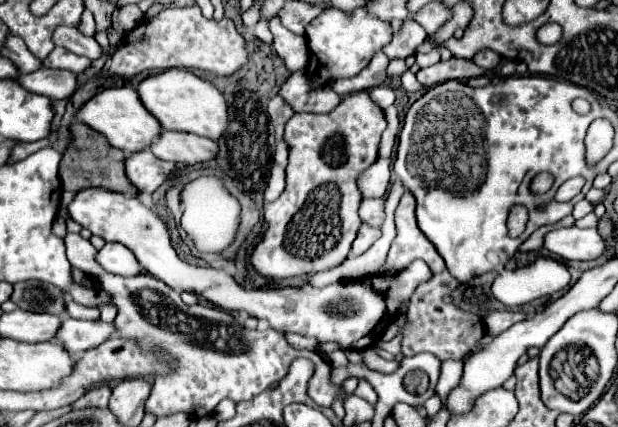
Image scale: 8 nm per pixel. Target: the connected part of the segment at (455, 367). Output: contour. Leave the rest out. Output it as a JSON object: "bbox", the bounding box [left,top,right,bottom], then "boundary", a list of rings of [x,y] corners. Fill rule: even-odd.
{"bbox":[435,361,463,401],"boundary":[[[443,361],[441,365],[441,375],[439,375],[439,381],[437,381],[437,387],[435,387],[435,393],[441,401],[445,401],[447,393],[459,385],[459,377],[463,373],[463,363],[461,361]]]}

